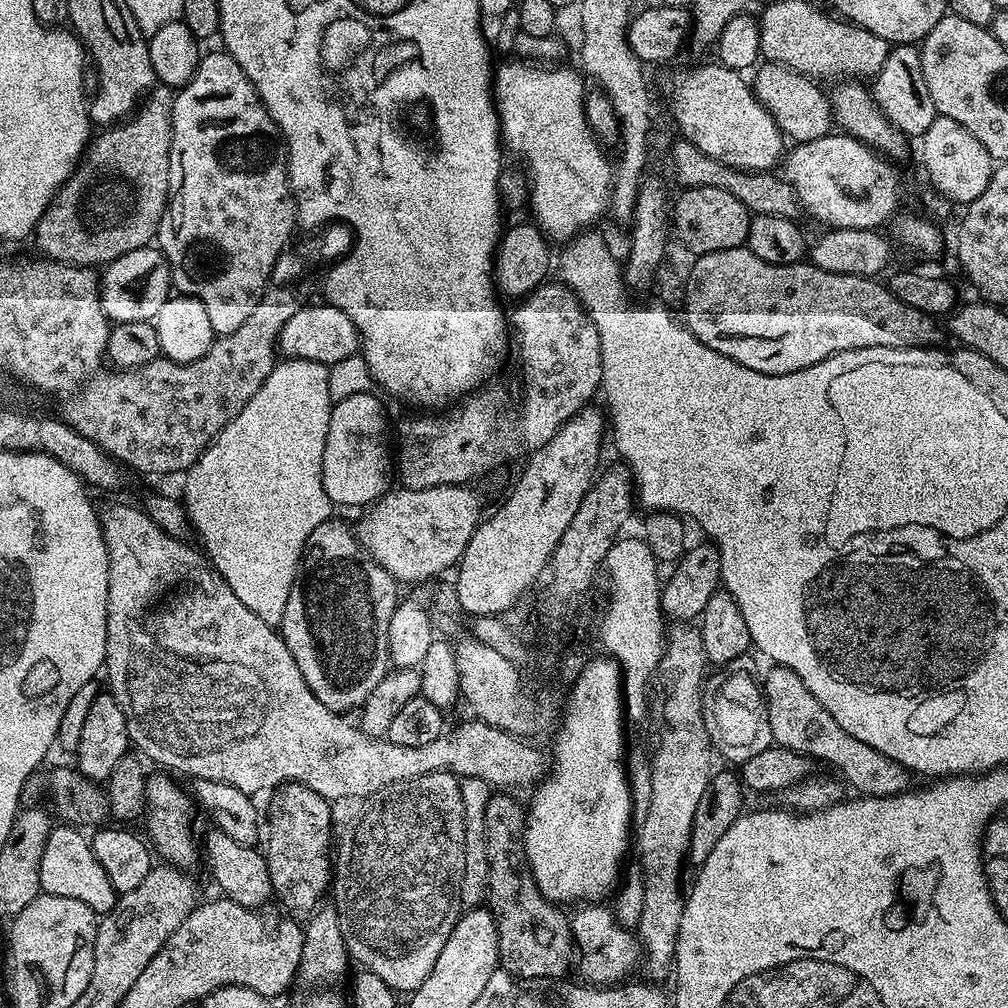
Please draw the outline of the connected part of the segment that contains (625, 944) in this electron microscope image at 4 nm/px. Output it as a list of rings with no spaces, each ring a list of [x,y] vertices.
[[[588,902],[583,906],[577,907],[576,913],[571,913],[571,933],[575,940],[575,951],[578,953],[578,966],[580,962],[580,972],[585,976],[587,983],[592,986],[612,986],[617,982],[623,981],[632,971],[637,971],[638,965],[642,960],[642,945],[635,931],[623,928],[615,916],[613,909],[606,906],[603,908],[603,903]]]

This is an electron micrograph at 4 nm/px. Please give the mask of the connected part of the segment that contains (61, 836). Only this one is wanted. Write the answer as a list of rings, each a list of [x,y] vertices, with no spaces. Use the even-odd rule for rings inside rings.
[[[76,826],[53,827],[50,838],[46,838],[46,850],[42,850],[40,890],[50,896],[78,898],[78,902],[86,902],[92,912],[103,914],[116,905],[118,894],[110,878],[106,878],[106,870],[102,870],[98,858],[94,858],[91,839],[80,832],[83,831]]]

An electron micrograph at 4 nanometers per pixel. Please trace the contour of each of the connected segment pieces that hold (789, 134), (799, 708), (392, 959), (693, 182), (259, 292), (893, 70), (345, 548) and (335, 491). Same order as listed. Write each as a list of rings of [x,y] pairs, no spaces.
[[[771,62],[761,63],[755,72],[756,81],[753,79],[750,84],[752,91],[755,92],[758,102],[762,102],[764,109],[774,117],[776,125],[789,141],[805,144],[833,131],[830,96],[827,91],[820,89],[823,87],[817,81],[808,76],[801,76],[792,68]]]
[[[779,666],[769,667],[768,677],[762,680],[764,701],[768,707],[768,721],[772,731],[772,739],[779,747],[789,748],[803,756],[811,756],[813,761],[829,764],[832,768],[844,772],[843,779],[857,788],[860,796],[897,796],[909,791],[910,773],[894,758],[886,758],[874,746],[866,746],[866,742],[858,742],[854,734],[846,734],[834,718],[830,718],[830,710],[806,690],[806,682],[794,674],[794,670]]]
[[[431,772],[425,776],[419,776],[418,778],[410,778],[406,782],[394,782],[390,786],[386,786],[382,790],[378,790],[374,795],[367,797],[363,801],[364,813],[356,820],[356,825],[349,830],[348,836],[339,837],[338,847],[334,852],[334,875],[332,877],[332,883],[330,885],[331,891],[336,892],[334,897],[334,903],[338,910],[338,918],[340,919],[340,925],[342,926],[342,934],[344,935],[344,941],[348,947],[349,957],[353,961],[356,960],[360,963],[359,967],[366,972],[373,972],[378,974],[378,978],[382,978],[382,982],[386,982],[386,986],[390,986],[393,992],[397,994],[411,994],[418,990],[418,986],[422,986],[422,982],[426,982],[426,978],[430,978],[430,970],[434,970],[434,962],[438,962],[438,954],[442,954],[442,946],[446,946],[446,938],[450,938],[450,930],[454,930],[454,926],[460,921],[462,915],[462,905],[460,900],[460,887],[462,886],[463,870],[466,869],[465,857],[466,857],[466,837],[465,837],[465,823],[463,822],[463,806],[462,795],[459,789],[460,781],[457,777],[453,776],[451,772]]]
[[[680,138],[677,141],[672,148],[672,168],[676,171],[676,180],[681,189],[714,186],[718,190],[726,190],[734,194],[734,198],[738,198],[738,202],[742,202],[742,206],[746,206],[753,216],[777,216],[796,220],[801,215],[802,209],[795,190],[779,175],[772,172],[740,172],[702,154],[698,146],[686,139]]]
[[[217,50],[209,54],[201,55],[200,65],[194,70],[192,80],[175,93],[172,101],[172,149],[170,150],[170,178],[168,179],[168,204],[160,219],[160,229],[154,237],[161,254],[166,258],[168,269],[172,275],[172,287],[181,296],[192,296],[202,306],[206,306],[206,314],[210,317],[210,326],[216,336],[225,336],[250,314],[254,314],[254,306],[263,298],[264,293],[270,287],[272,271],[278,262],[278,258],[289,247],[288,239],[292,231],[297,231],[296,202],[291,186],[288,185],[288,165],[285,153],[282,151],[281,141],[278,139],[276,123],[270,118],[270,114],[260,101],[256,88],[246,78],[242,66],[234,62],[234,58],[223,50]]]
[[[898,44],[889,47],[886,62],[882,62],[882,70],[871,81],[870,91],[884,117],[900,132],[904,133],[905,137],[923,137],[924,132],[930,130],[930,122],[934,122],[938,115],[934,101],[930,98],[930,90],[926,90],[926,78],[922,74],[922,58],[920,57],[920,49],[916,44]]]
[[[330,518],[314,526],[314,534],[308,536],[300,571],[290,590],[290,598],[286,598],[286,610],[278,631],[290,654],[294,654],[294,662],[298,662],[298,670],[302,670],[302,678],[306,678],[306,686],[310,686],[314,698],[332,712],[348,714],[351,708],[359,709],[364,705],[370,690],[374,690],[390,671],[388,635],[390,618],[394,618],[398,603],[398,581],[361,549],[355,531],[336,519]]]
[[[371,391],[356,394],[333,405],[330,425],[326,436],[326,447],[323,451],[322,482],[323,490],[333,505],[368,506],[379,500],[389,491],[394,476],[394,452],[390,450],[390,428],[383,404]]]

